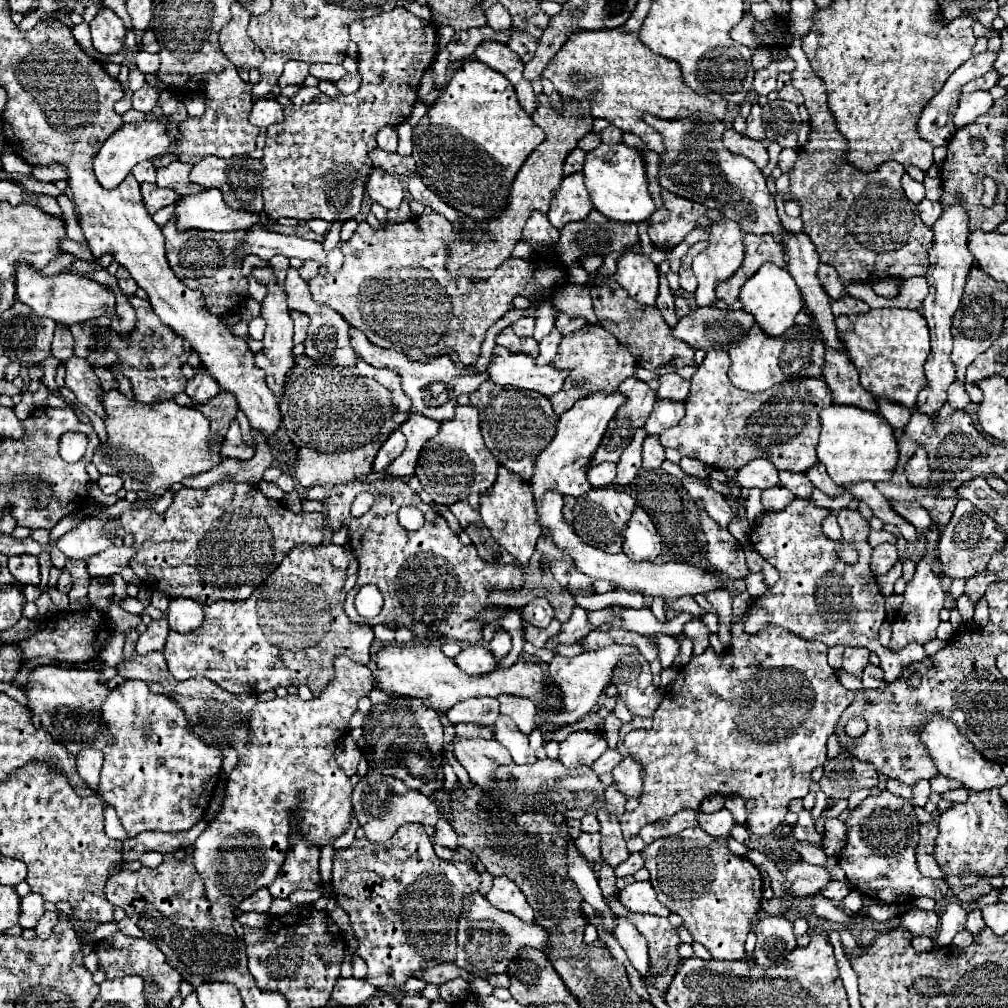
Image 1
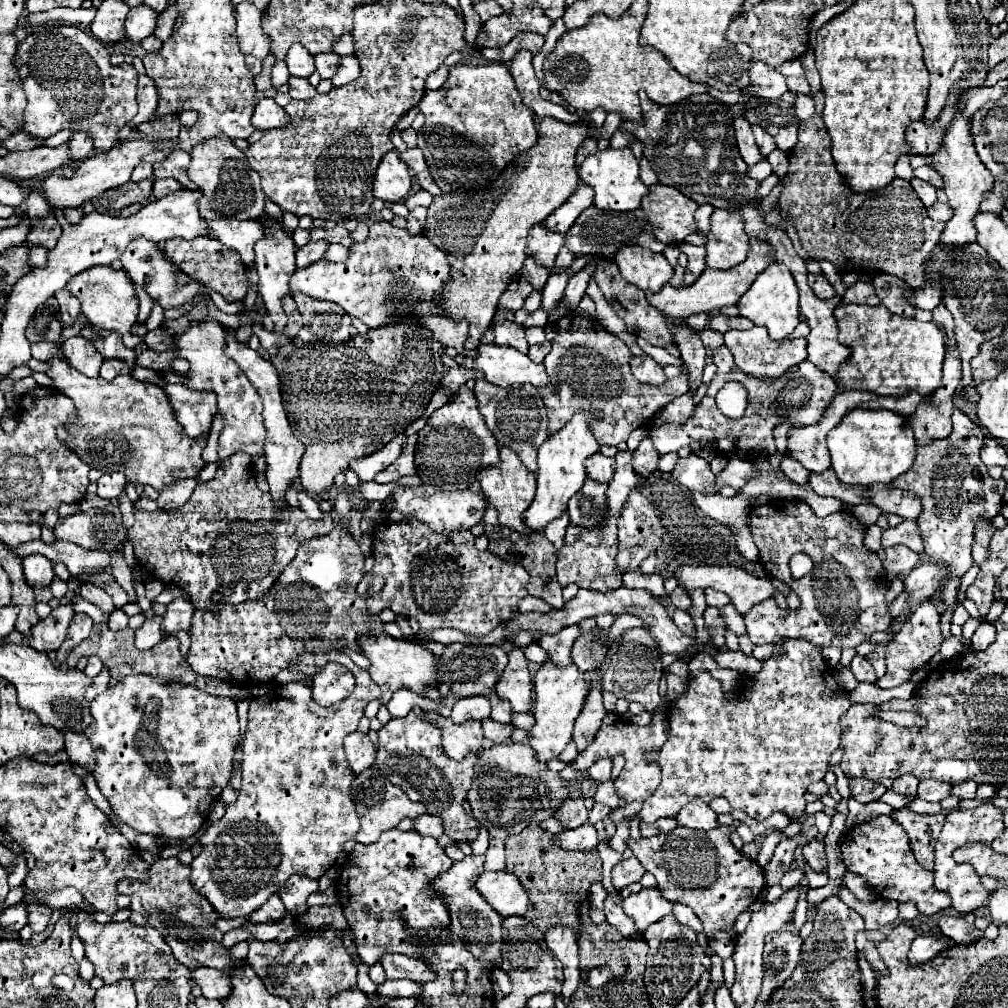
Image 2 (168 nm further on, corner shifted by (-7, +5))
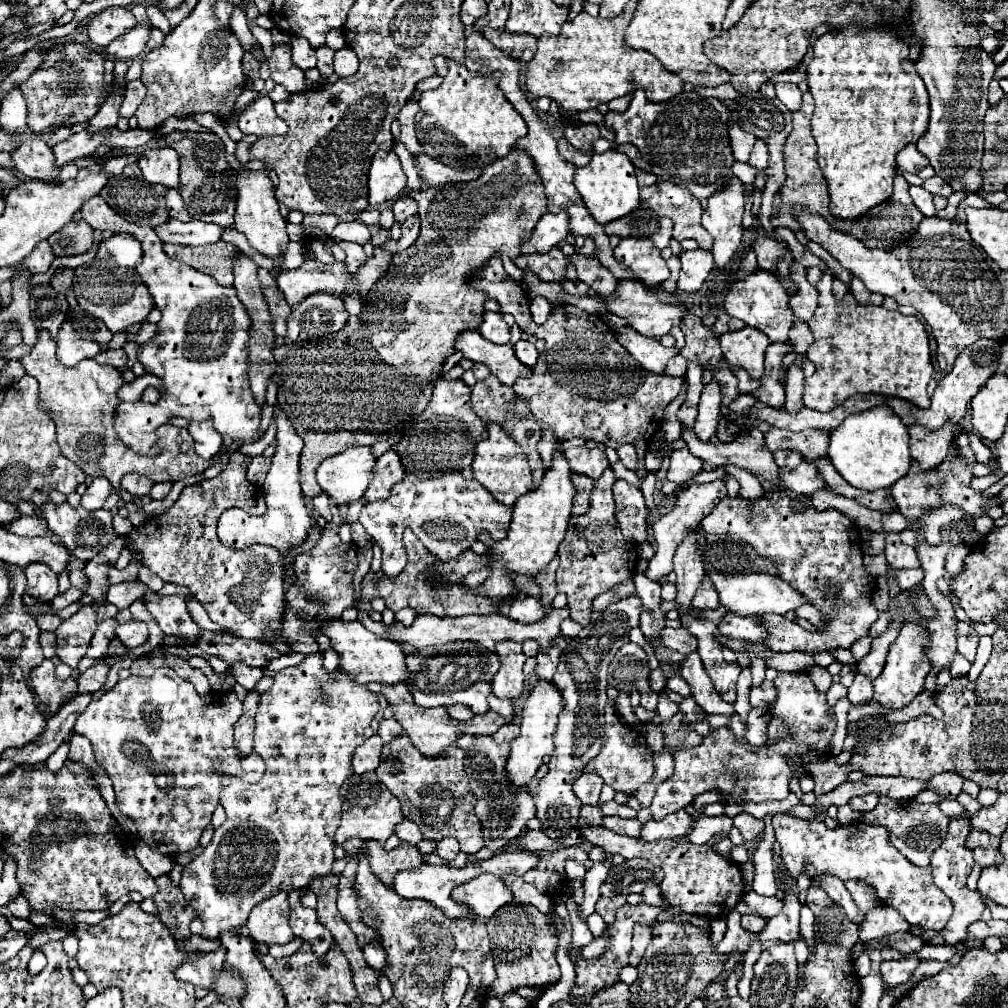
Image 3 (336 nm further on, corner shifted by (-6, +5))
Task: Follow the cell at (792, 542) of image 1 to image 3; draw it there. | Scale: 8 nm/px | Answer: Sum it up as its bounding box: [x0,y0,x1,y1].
[700,491,878,653]

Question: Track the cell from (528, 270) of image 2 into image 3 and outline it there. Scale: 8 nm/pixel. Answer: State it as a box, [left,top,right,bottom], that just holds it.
[530,297,552,325]

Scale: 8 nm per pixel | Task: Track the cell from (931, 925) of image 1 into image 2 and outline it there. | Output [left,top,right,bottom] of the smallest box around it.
[937,915,983,945]

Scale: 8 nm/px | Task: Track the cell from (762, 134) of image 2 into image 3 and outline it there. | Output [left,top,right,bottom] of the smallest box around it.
[748,139,768,171]

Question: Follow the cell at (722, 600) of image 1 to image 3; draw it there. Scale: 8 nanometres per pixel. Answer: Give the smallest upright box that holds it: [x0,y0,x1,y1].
[692,575,720,609]

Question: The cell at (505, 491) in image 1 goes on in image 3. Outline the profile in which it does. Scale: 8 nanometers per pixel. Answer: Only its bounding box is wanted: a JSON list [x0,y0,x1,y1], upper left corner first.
[472,421,532,507]

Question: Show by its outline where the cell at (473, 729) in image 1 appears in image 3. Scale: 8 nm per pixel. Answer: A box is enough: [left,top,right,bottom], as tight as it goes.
[492,725,520,743]

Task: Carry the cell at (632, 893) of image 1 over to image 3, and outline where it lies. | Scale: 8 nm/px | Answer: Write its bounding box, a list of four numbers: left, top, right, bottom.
[566,905,662,995]

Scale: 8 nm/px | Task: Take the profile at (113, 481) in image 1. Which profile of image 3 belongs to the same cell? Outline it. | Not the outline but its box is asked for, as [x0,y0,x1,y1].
[80,477,112,511]

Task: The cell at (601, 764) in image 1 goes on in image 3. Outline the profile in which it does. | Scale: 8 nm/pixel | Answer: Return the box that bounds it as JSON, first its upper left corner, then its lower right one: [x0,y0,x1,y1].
[572,773,604,805]

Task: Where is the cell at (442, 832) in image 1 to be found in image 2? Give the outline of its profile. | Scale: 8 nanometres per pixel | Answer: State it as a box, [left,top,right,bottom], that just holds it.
[415,815,445,839]

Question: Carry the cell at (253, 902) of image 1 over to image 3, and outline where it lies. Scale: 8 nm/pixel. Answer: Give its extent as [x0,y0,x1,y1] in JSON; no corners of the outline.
[246,893,294,945]

